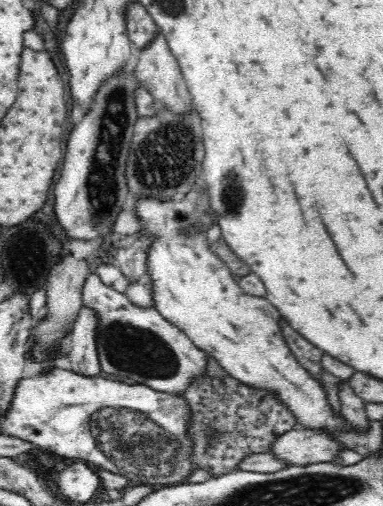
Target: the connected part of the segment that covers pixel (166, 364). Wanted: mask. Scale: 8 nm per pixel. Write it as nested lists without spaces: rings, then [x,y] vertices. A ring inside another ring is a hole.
[[[90,274],[82,290],[83,306],[96,317],[94,340],[101,370],[116,376],[120,383],[136,382],[162,393],[184,392],[206,368],[207,354],[179,328],[170,324],[152,307],[140,307],[120,292],[102,284],[97,274]]]

